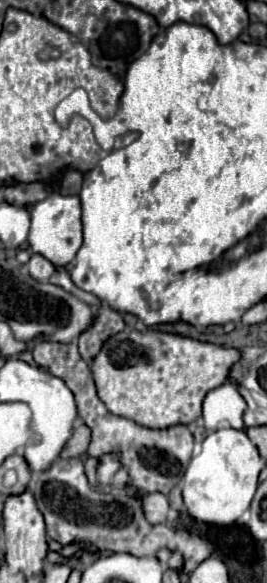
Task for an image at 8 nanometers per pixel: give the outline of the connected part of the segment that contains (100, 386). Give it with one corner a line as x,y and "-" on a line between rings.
121,331
117,337
105,341
103,349
93,361
93,377
97,385
99,399
107,405
113,415
127,417
143,427
163,429
173,425
191,425
201,417
201,403
205,395
227,383
233,365
241,363
243,355
233,347
219,347
213,343
195,341
189,337
159,333
159,331

